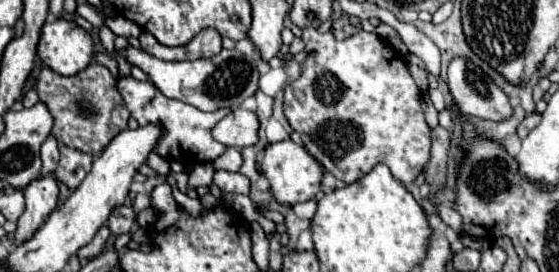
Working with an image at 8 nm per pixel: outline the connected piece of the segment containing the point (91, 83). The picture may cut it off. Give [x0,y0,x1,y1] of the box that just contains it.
[36,63,130,157]

